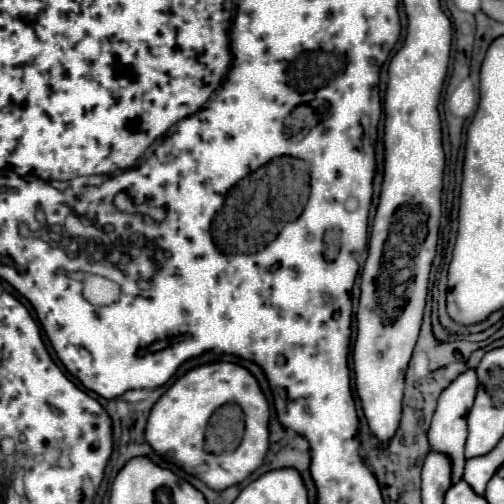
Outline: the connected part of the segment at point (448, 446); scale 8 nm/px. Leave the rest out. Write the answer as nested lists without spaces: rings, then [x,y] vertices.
[[[468,369],[464,373],[460,373],[440,395],[438,399],[438,411],[434,413],[432,417],[432,425],[430,425],[430,431],[428,431],[428,439],[430,439],[430,445],[434,451],[440,451],[440,453],[446,453],[450,459],[452,459],[452,477],[454,477],[454,483],[462,479],[462,471],[464,471],[464,463],[466,463],[466,457],[464,457],[464,443],[466,443],[466,415],[474,403],[474,395],[476,395],[476,389],[478,389],[478,379],[476,379],[476,371],[474,369]]]

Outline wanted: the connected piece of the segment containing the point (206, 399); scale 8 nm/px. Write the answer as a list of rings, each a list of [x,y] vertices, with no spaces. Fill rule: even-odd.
[[[216,361],[190,369],[186,375],[178,377],[168,391],[156,401],[146,425],[146,441],[152,449],[162,455],[166,461],[180,465],[186,473],[196,475],[210,489],[226,489],[244,481],[254,469],[258,469],[268,451],[268,421],[270,421],[270,405],[256,381],[256,377],[236,363]],[[220,403],[240,403],[246,415],[246,433],[244,443],[240,443],[232,455],[208,455],[204,451],[204,431],[212,411],[220,407]]]

